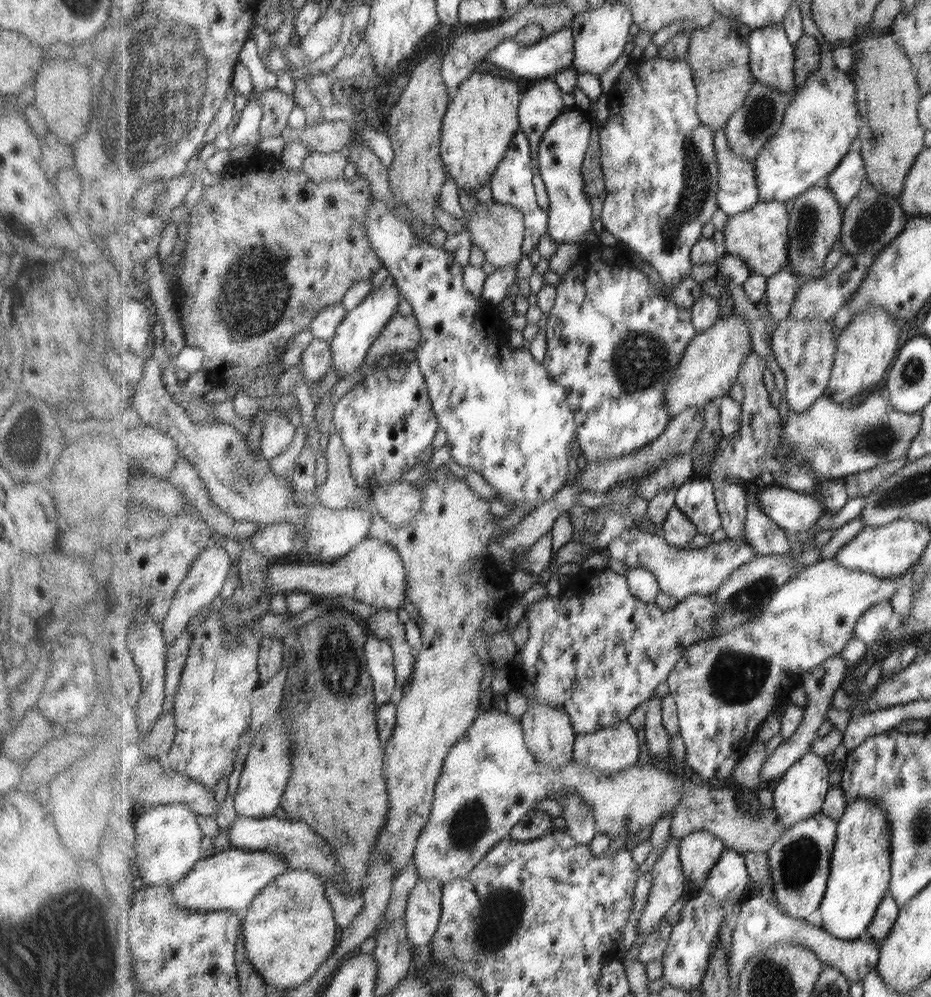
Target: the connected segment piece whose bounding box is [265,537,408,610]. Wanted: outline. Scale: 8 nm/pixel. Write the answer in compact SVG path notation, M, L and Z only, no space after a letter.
M375 538L363 540L355 549L347 556L336 559L331 563L324 562L323 564L297 563L292 564L274 564L269 565L267 571L267 579L265 579L265 594L275 596L279 592L307 592L312 596L319 598L330 598L344 596L359 600L371 607L377 609L403 609L403 601L407 599L407 570L401 558L400 552L387 542L382 542Z

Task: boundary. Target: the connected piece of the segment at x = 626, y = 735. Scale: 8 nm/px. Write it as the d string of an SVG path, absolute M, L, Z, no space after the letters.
M623 721L575 739L574 758L595 771L619 773L636 765L641 758L641 740L631 723Z

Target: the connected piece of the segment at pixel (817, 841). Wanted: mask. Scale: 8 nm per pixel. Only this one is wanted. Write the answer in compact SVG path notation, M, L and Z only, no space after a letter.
M825 813L801 821L775 842L769 850L769 863L774 875L773 898L780 908L792 918L805 920L815 910L820 910L830 878L830 862L836 844L838 822Z

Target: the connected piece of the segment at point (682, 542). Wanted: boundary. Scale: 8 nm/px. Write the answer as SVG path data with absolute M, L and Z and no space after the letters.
M675 506L667 515L667 520L662 524L660 533L672 546L688 549L689 543L698 534L698 528L679 507Z

